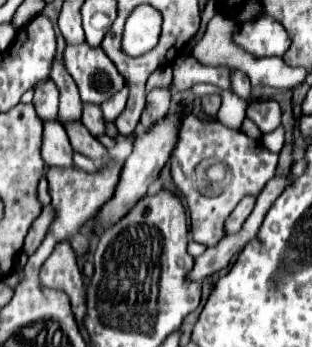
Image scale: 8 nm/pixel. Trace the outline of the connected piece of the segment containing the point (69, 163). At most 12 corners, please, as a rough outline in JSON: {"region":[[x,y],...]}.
{"region":[[44,123],[42,159],[48,167],[74,167],[66,129]]}

